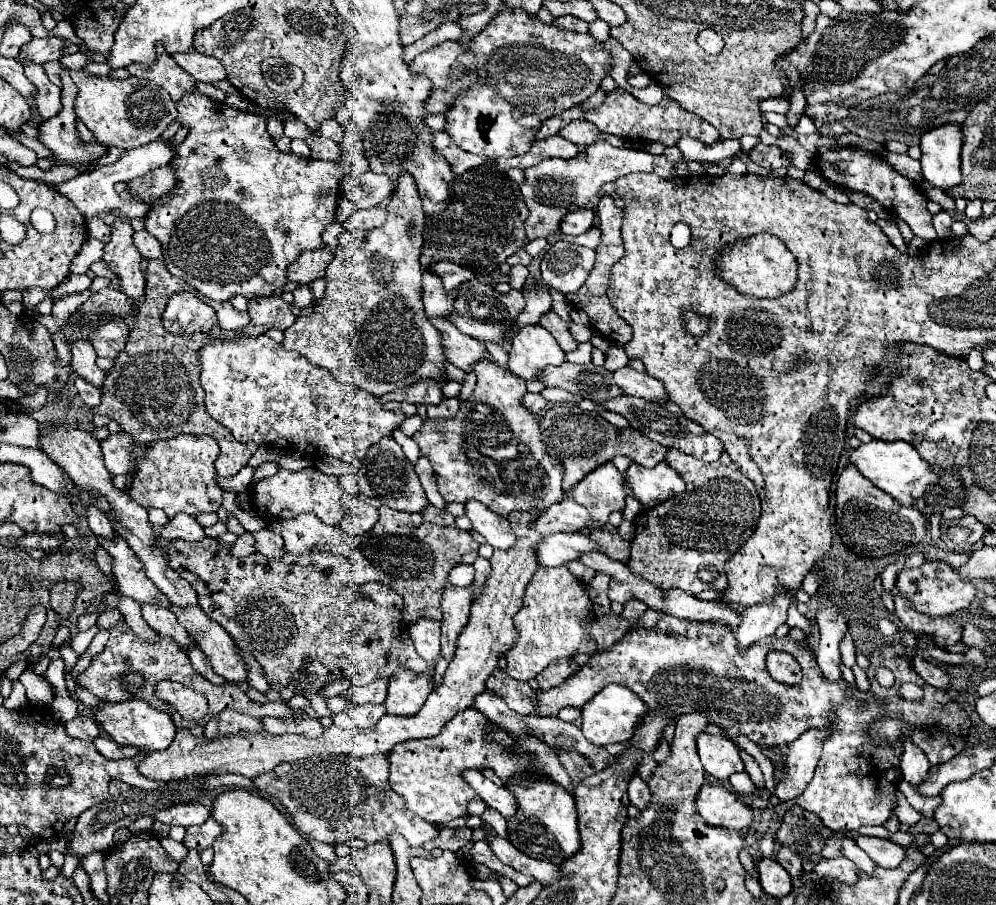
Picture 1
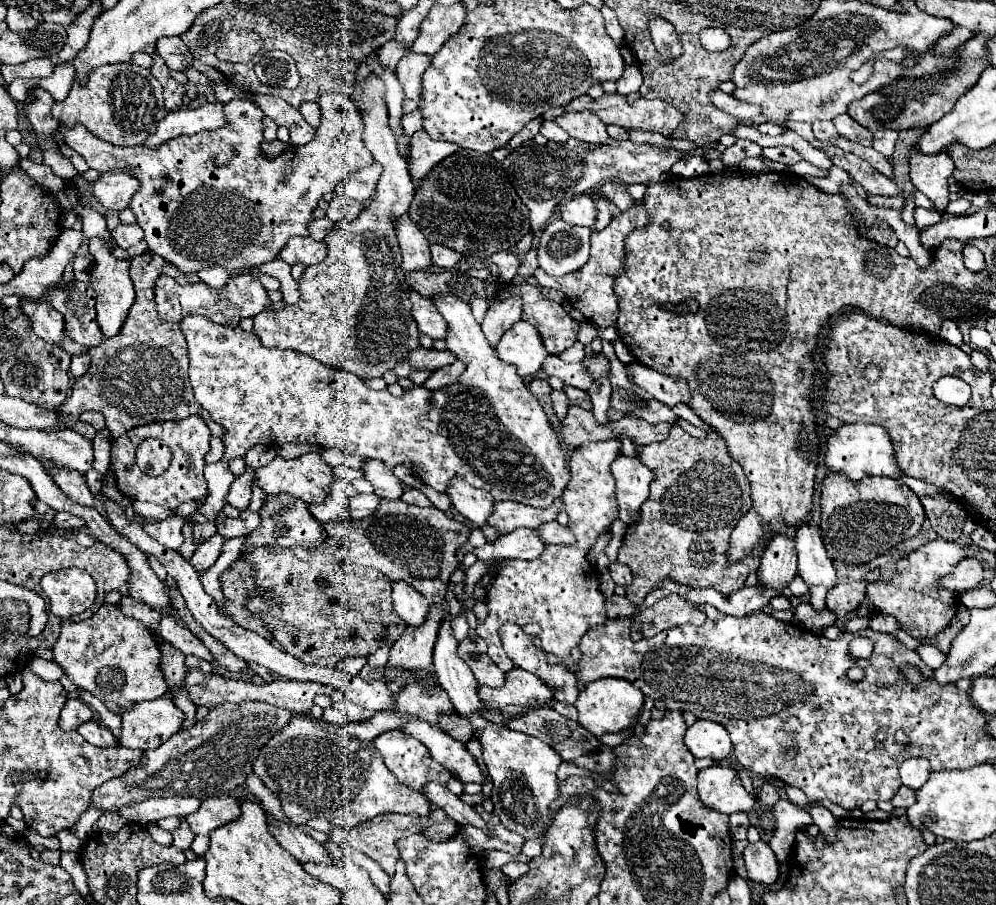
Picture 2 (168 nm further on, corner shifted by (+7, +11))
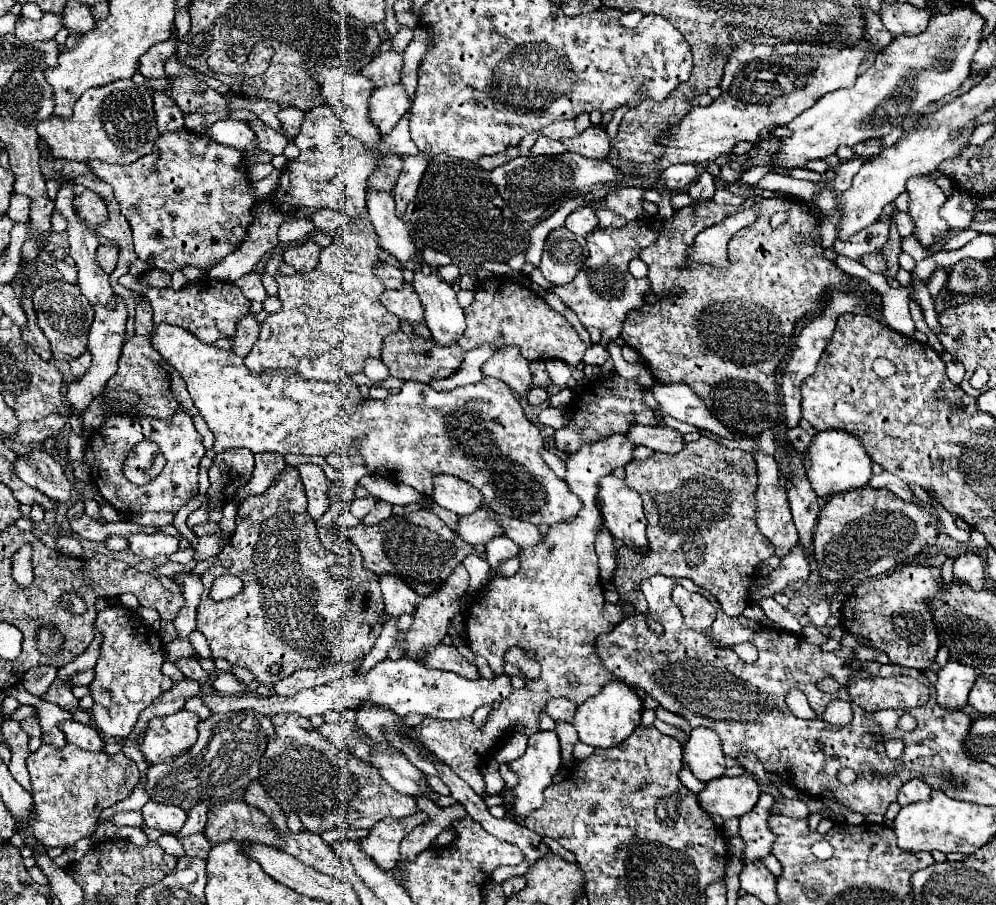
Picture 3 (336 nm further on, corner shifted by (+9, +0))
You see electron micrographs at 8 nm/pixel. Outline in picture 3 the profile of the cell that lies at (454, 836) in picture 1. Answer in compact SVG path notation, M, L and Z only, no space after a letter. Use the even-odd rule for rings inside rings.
M415 812L409 818L383 818L373 826L371 834L361 840L361 848L379 864L379 868L391 870L399 858L399 842L425 820L425 812Z

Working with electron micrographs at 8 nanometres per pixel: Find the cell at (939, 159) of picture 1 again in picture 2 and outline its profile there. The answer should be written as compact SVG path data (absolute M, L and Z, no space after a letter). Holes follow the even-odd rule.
M911 149L909 157L911 181L917 191L925 193L937 211L945 211L949 203L949 187L947 179L955 171L955 163L947 151L939 151L935 155L925 155L921 149Z

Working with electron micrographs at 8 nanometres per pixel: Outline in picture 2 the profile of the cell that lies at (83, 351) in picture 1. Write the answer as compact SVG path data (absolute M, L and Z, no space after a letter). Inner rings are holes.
M21 299L21 309L25 311L25 315L29 315L37 337L41 337L43 341L47 341L51 345L61 347L61 343L67 339L65 317L61 317L61 313L55 311L49 305L49 301L41 299L39 303L35 303L29 299Z

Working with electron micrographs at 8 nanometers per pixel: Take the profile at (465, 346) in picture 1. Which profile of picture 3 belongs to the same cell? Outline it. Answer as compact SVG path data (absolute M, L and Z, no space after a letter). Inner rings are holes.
M403 284L403 288L399 290L381 292L379 300L401 320L409 320L411 324L423 322L423 306L419 304L419 298L415 296L411 284Z

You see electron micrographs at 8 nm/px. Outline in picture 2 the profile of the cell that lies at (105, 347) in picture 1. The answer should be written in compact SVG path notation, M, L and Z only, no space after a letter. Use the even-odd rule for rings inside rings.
M69 283L47 293L47 301L65 317L69 339L75 343L97 347L103 343L103 333L95 317L95 291L87 283Z

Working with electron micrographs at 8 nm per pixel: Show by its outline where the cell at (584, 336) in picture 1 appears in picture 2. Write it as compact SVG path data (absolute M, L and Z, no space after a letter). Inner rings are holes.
M579 321L579 331L577 331L577 339L583 345L589 345L593 339L597 337L597 327L589 321Z

